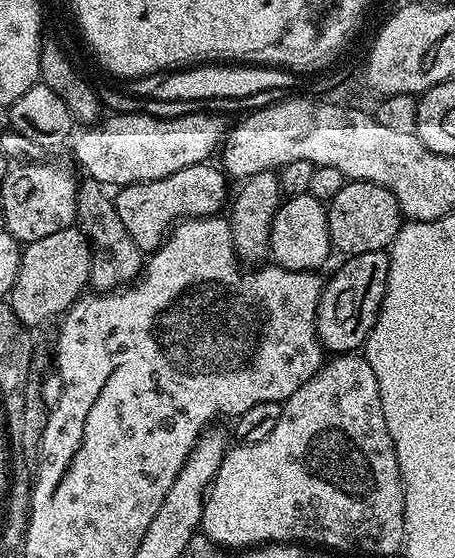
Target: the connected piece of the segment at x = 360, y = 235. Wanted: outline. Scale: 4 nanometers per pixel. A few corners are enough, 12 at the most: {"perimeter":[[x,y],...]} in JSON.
{"perimeter":[[347,181],[329,200],[330,244],[385,251],[403,222],[383,185]]}

